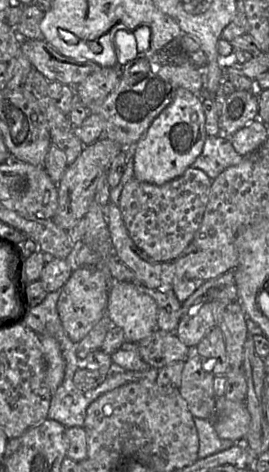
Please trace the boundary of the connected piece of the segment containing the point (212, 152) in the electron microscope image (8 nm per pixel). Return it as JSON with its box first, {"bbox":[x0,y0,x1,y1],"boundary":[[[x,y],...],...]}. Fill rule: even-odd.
{"bbox":[191,134,243,180],"boundary":[[[222,134],[208,136],[201,154],[191,167],[204,171],[212,180],[231,166],[239,164],[243,156],[234,149],[230,137]]]}

